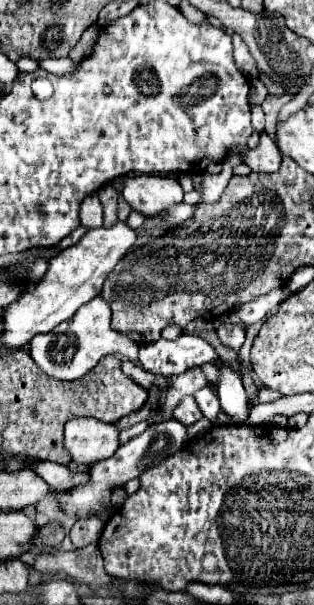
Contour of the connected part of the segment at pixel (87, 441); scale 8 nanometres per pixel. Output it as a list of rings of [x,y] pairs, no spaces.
[[[75,417],[65,425],[65,447],[77,465],[91,465],[115,455],[119,429],[93,417]]]

